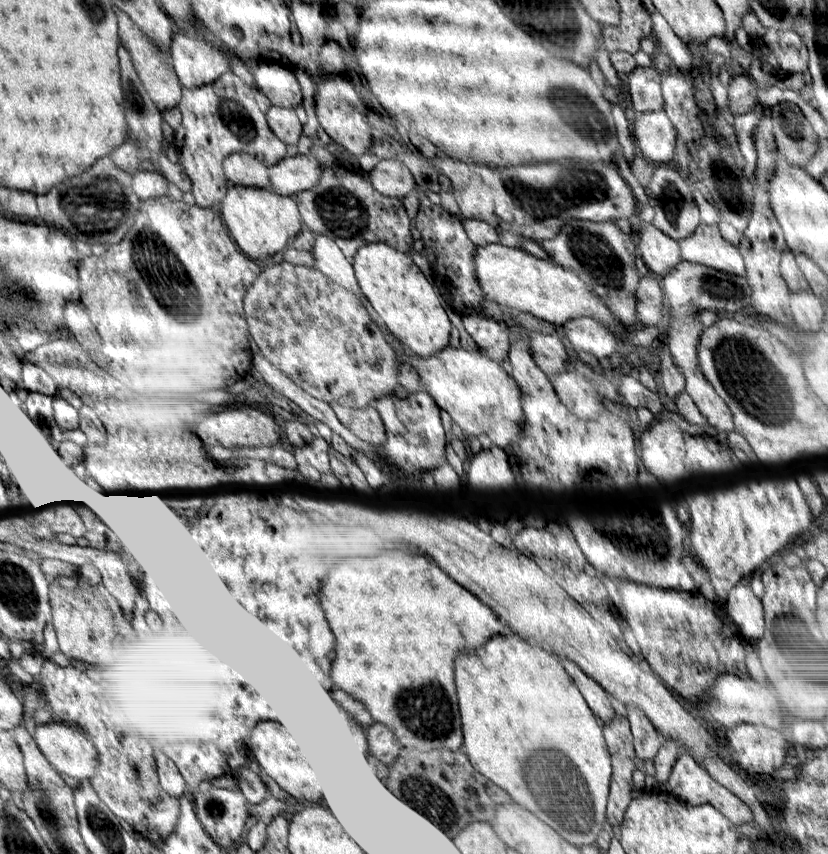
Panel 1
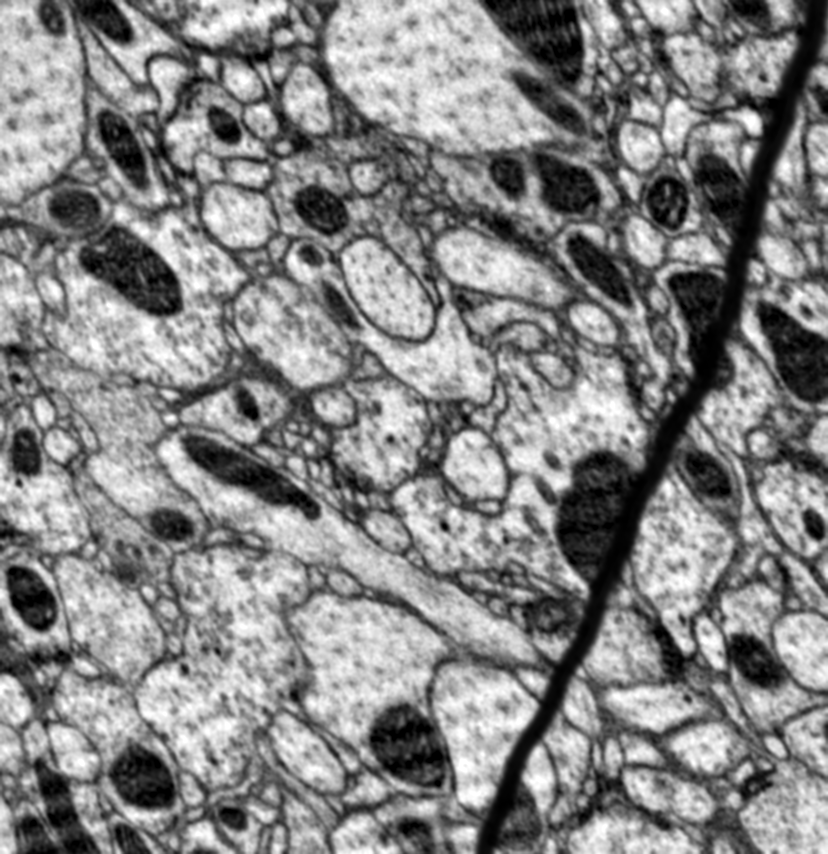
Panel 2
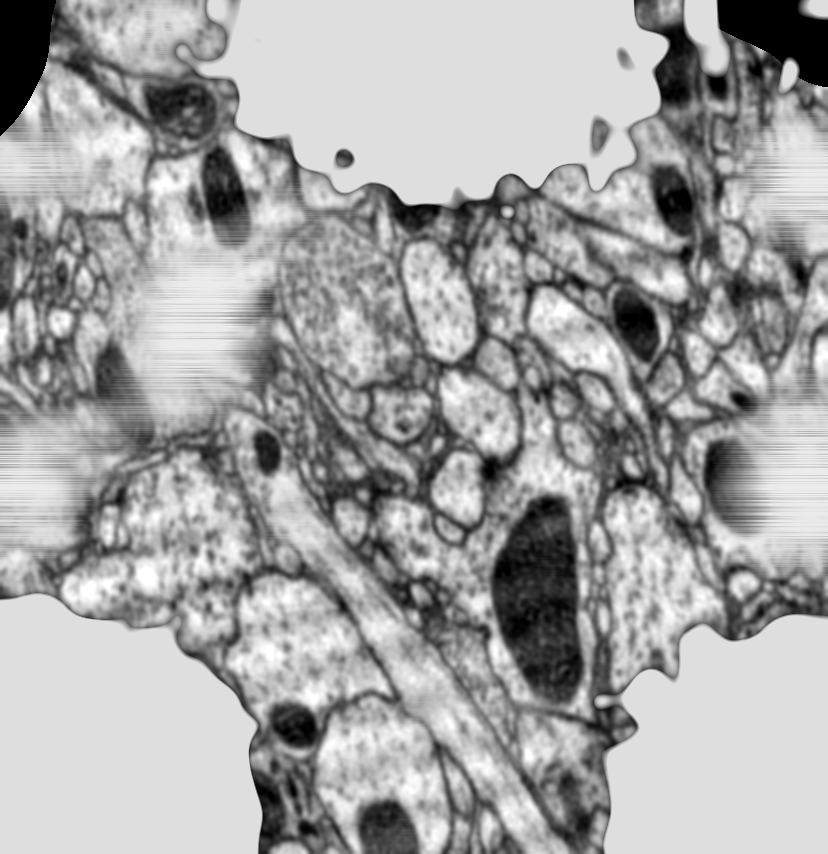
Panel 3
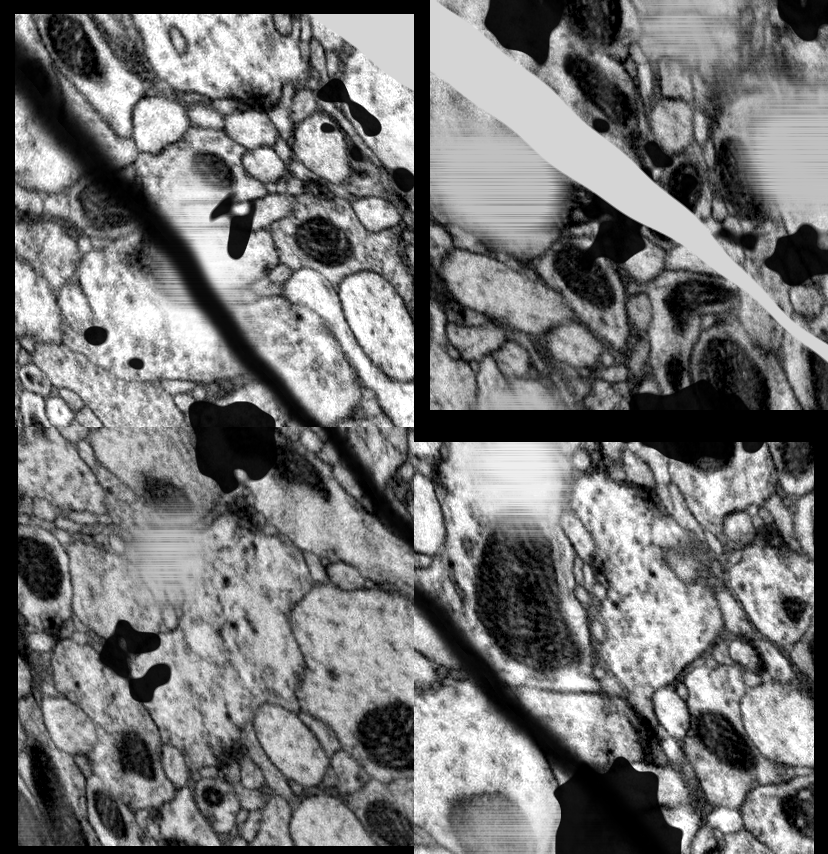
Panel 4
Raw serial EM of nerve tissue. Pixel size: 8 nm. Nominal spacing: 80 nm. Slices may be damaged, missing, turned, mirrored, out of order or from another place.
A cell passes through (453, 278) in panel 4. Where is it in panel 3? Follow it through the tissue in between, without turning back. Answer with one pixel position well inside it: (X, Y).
(569, 335)

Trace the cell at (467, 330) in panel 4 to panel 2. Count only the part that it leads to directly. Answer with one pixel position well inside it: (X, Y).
(487, 320)

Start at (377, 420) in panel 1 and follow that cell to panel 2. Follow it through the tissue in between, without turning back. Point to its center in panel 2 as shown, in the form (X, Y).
(334, 406)

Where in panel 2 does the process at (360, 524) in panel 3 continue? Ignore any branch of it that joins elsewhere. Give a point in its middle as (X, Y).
(386, 528)

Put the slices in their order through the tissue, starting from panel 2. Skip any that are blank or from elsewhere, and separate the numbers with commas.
2, 4, 1, 3

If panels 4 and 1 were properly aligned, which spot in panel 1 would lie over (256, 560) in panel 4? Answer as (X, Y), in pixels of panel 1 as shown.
(271, 536)

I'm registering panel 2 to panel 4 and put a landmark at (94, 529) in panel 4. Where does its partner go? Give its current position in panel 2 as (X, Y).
(88, 556)

